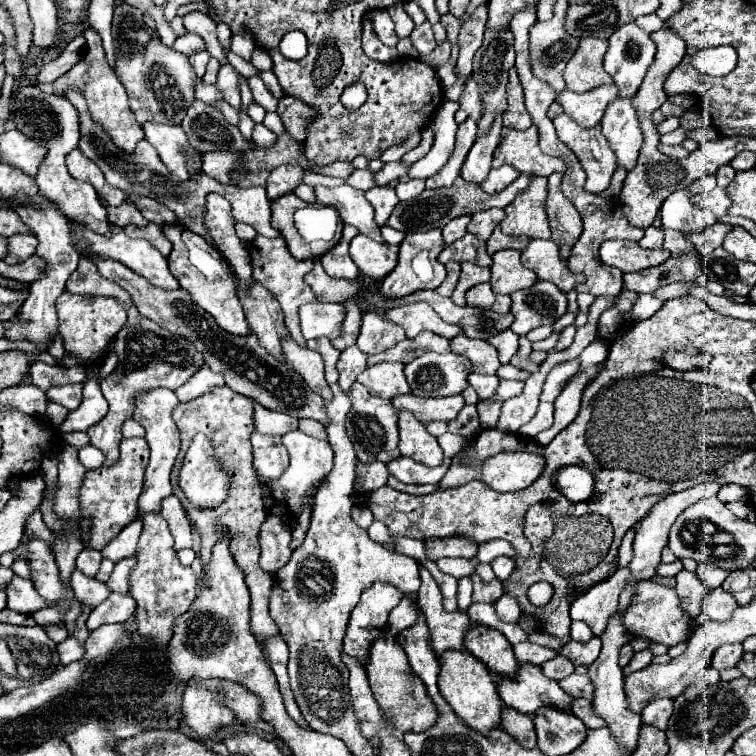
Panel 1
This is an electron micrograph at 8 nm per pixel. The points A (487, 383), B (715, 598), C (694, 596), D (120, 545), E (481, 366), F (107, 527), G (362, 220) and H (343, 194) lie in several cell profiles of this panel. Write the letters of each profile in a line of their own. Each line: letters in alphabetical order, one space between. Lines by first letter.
A
B
C
D
E
F
G H

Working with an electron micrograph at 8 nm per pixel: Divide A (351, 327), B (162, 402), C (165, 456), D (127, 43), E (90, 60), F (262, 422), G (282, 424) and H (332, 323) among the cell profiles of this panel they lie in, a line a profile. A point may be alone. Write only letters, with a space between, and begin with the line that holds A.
A
B C
D
E
F G
H

